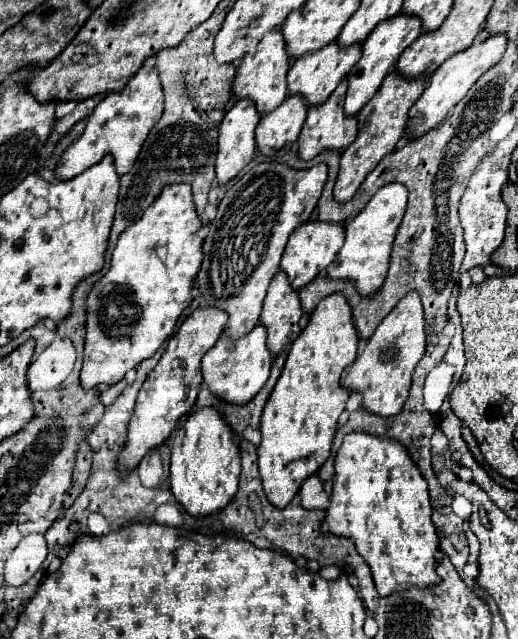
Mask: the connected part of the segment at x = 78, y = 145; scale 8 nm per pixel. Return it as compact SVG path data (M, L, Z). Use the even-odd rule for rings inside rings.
M143 66L137 76L133 76L131 82L121 92L109 92L93 110L89 116L87 128L81 134L79 140L75 140L59 160L55 172L61 180L69 180L89 166L97 164L105 154L111 154L115 158L117 174L125 174L131 170L135 158L139 156L139 150L149 134L149 130L161 120L163 114L163 88L159 80L159 72L153 66Z

